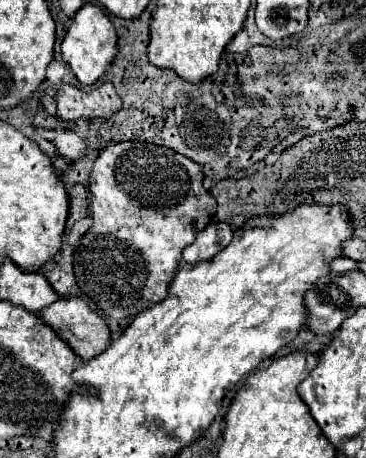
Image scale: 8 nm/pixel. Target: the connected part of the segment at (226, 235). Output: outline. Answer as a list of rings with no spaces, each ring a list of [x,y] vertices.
[[[212,222],[208,228],[198,230],[196,240],[184,250],[184,262],[196,264],[202,260],[210,260],[220,250],[224,250],[232,240],[232,228],[224,222]]]

